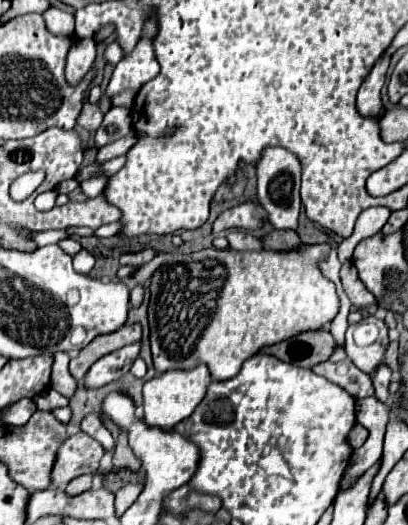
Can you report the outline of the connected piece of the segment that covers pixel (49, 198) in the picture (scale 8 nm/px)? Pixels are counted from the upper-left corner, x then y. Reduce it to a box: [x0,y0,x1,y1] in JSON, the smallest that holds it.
[35,191,57,211]

